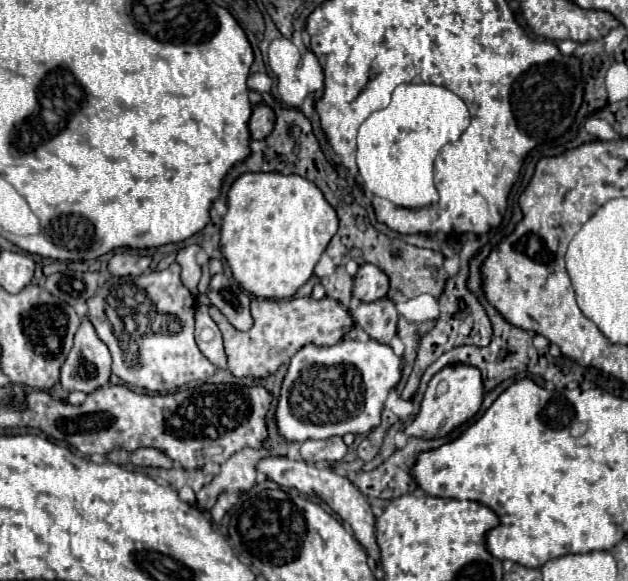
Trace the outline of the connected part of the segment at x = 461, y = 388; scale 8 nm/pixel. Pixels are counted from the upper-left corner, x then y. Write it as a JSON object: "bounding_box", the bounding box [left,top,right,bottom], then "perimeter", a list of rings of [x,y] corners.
{"bounding_box":[405,363,483,437],"perimeter":[[[455,363],[443,367],[431,381],[425,391],[419,415],[405,427],[407,435],[417,435],[417,437],[433,437],[433,435],[447,435],[461,423],[469,421],[471,417],[477,415],[479,407],[483,403],[483,381],[481,381],[481,371],[477,367],[465,365],[465,363]]]}

